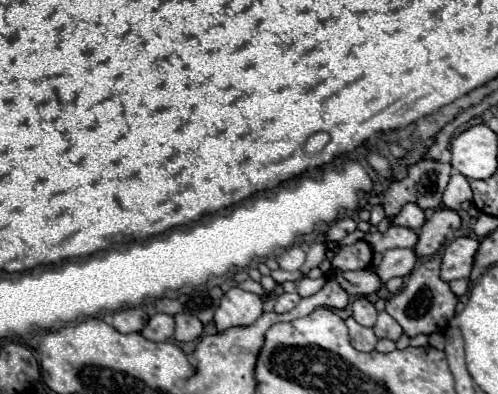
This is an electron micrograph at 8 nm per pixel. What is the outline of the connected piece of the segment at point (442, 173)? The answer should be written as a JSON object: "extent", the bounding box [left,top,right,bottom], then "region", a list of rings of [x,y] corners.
{"extent":[378,157,450,231],"region":[[[430,157],[408,165],[408,175],[400,181],[392,181],[384,193],[382,205],[386,219],[378,225],[378,231],[390,227],[390,219],[402,209],[402,205],[416,199],[436,199],[436,209],[442,205],[442,193],[450,179],[450,163],[442,163]]]}

